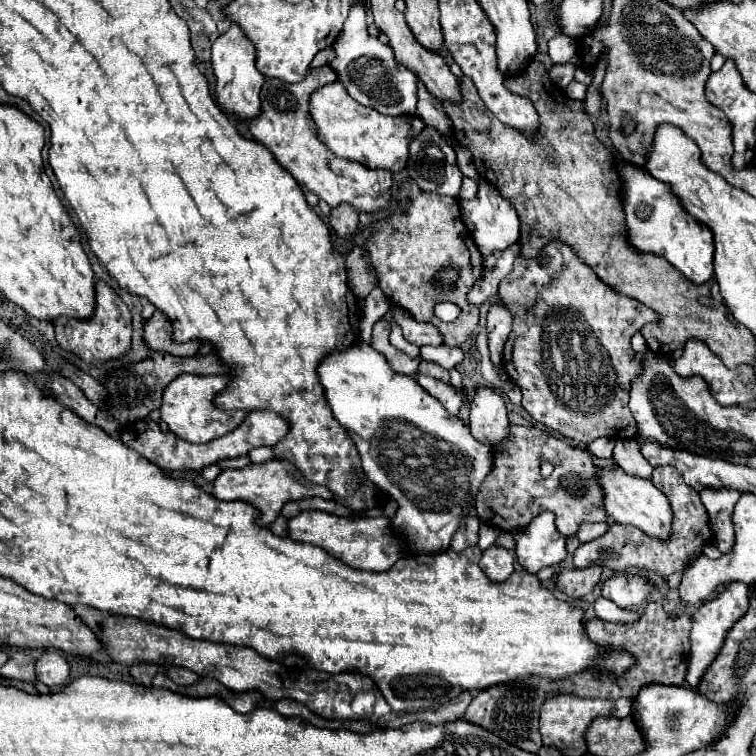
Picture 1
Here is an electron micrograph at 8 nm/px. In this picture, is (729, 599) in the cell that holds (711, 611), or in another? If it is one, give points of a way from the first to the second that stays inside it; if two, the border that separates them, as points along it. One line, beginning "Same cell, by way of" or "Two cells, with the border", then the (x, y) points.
Same cell, by way of (715, 605)

